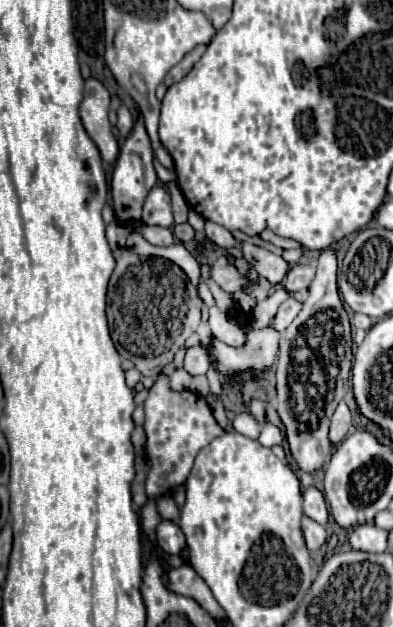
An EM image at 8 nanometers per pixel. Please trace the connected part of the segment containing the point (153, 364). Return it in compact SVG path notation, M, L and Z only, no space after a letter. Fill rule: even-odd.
M120 247L114 251L116 269L108 283L106 317L110 325L110 337L120 357L134 363L134 367L146 375L158 375L184 341L198 329L202 317L202 299L188 275L166 259L164 267L154 267L152 261L140 259L136 253ZM158 313L162 323L158 323Z

